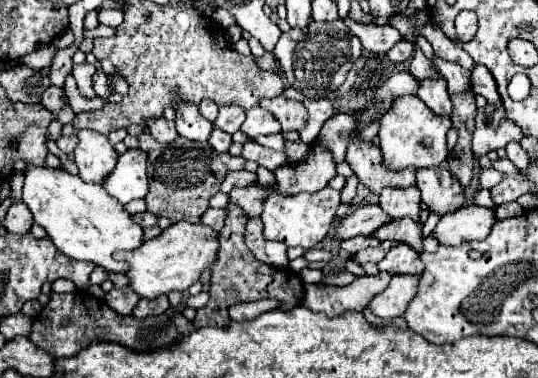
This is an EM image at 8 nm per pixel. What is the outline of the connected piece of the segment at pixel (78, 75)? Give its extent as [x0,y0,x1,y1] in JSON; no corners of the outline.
[72,63,96,99]

